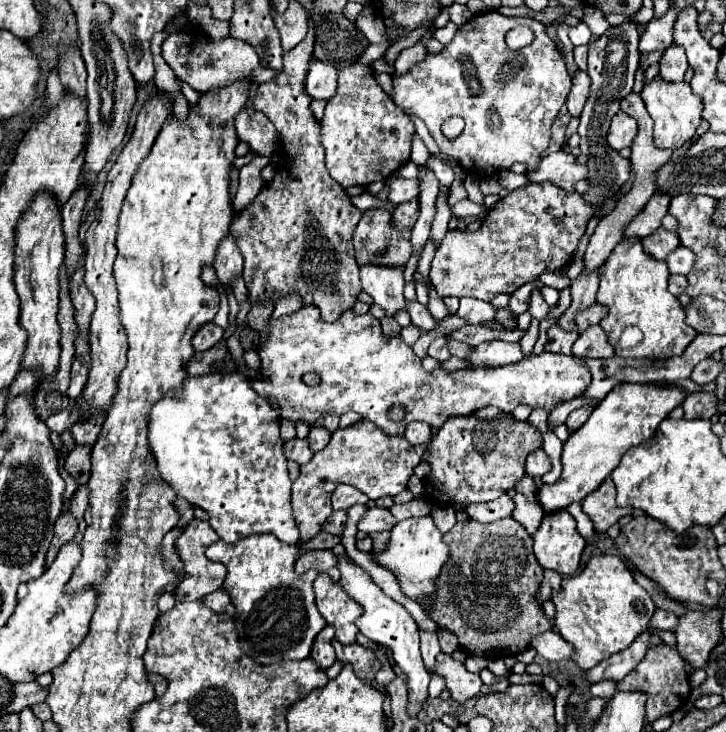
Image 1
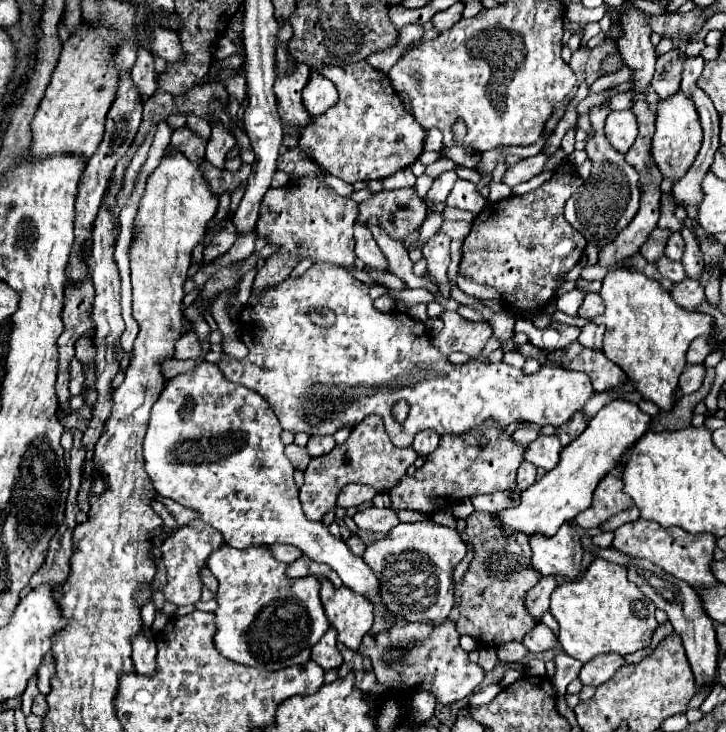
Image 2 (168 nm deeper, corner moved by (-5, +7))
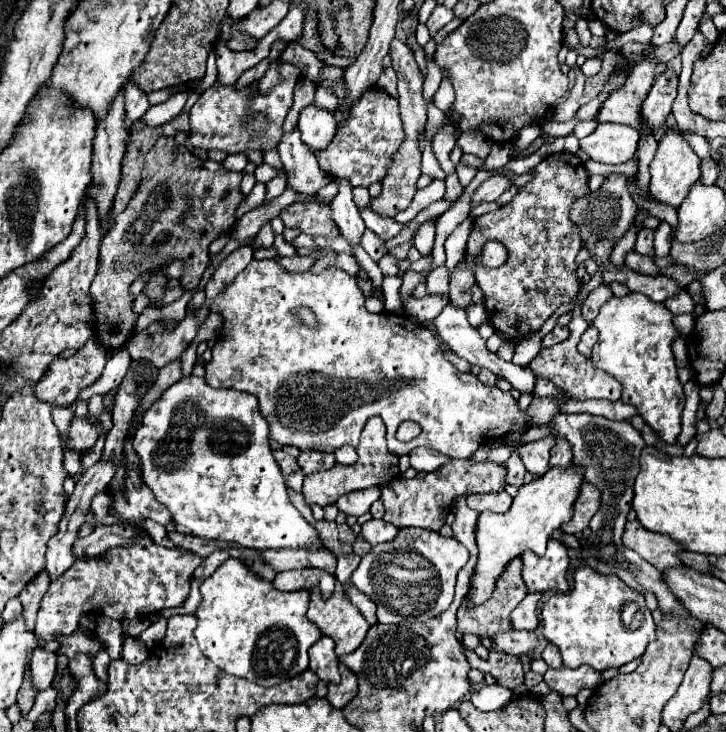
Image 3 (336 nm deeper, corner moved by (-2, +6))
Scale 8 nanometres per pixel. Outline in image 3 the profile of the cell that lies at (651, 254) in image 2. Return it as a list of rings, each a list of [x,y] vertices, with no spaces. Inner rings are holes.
[[[643,228],[643,230],[637,234],[635,252],[643,254],[643,256],[655,256],[655,250],[653,250],[653,236],[655,236],[655,232],[653,232],[653,230]]]

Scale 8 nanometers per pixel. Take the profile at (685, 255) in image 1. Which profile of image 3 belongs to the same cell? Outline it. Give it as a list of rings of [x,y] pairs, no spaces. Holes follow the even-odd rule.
[[[661,222],[655,230],[655,256],[669,256],[671,252],[671,226]]]

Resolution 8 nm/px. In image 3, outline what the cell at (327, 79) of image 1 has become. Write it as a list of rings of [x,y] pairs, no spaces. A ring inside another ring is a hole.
[[[311,102],[301,110],[297,126],[301,130],[303,142],[315,152],[325,148],[331,142],[331,136],[335,136],[335,114]]]

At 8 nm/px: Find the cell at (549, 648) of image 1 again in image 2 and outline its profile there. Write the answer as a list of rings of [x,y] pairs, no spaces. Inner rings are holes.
[[[538,623],[524,639],[522,639],[524,647],[530,651],[530,653],[542,653],[546,649],[552,649],[558,645],[558,639],[554,637],[554,633],[544,625],[544,623]]]

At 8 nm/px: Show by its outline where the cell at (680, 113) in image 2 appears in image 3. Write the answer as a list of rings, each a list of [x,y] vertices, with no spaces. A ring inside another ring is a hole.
[[[667,128],[663,138],[659,140],[655,158],[651,162],[651,196],[657,202],[669,204],[673,208],[679,208],[679,204],[683,202],[683,198],[687,196],[691,184],[699,178],[699,158],[695,156],[693,148],[689,146],[689,142],[683,138],[683,132],[679,128]]]

